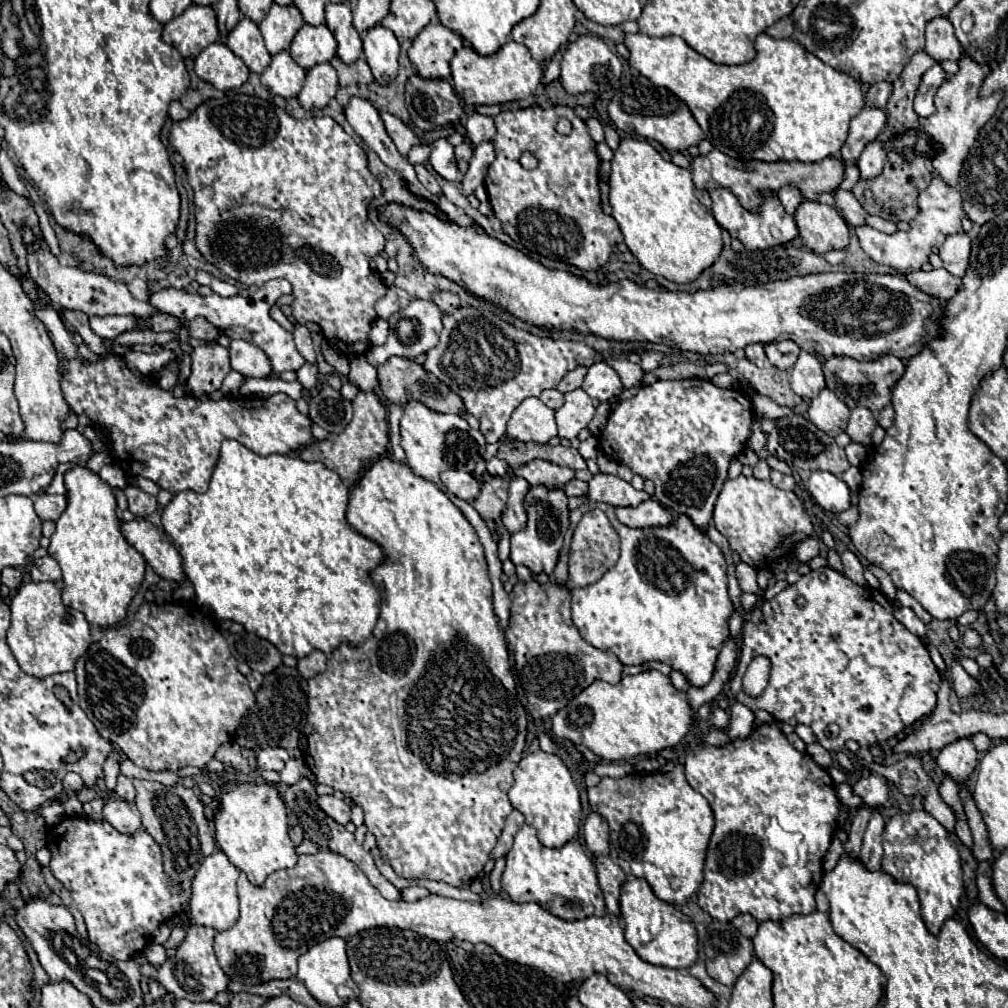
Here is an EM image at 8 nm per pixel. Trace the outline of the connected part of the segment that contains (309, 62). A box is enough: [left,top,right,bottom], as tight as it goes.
[289,23,337,71]

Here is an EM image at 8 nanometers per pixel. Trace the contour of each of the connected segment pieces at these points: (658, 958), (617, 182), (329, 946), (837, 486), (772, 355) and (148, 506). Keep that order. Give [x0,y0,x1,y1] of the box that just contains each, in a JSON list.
[[621,877,699,969],[609,139,723,283],[297,937,355,1007],[807,471,851,513],[765,339,801,371],[123,485,157,517]]

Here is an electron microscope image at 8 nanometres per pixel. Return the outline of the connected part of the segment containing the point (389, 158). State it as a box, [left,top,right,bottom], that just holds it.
[345,97,419,185]

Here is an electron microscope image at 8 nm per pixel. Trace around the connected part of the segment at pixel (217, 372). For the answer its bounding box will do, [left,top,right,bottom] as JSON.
[187,341,231,397]

